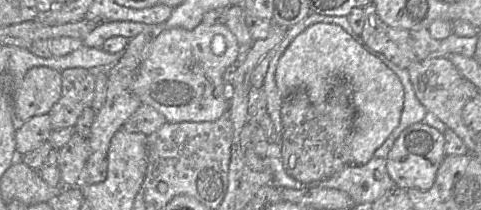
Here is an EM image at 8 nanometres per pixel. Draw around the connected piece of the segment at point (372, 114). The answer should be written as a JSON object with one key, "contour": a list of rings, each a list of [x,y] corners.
{"contour":[[[316,23],[289,44],[278,61],[275,73],[276,86],[283,100],[302,90],[313,105],[321,105],[326,100],[329,86],[336,77],[340,77],[349,87],[355,107],[353,131],[349,139],[349,165],[365,165],[400,121],[404,91],[394,72],[369,54],[340,26]]]}

